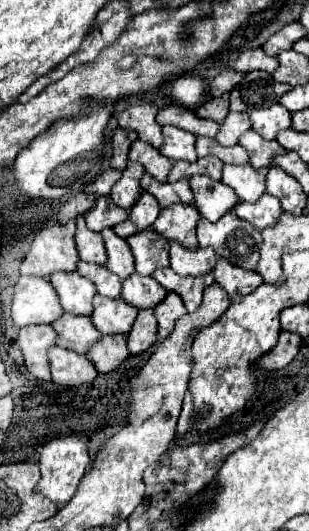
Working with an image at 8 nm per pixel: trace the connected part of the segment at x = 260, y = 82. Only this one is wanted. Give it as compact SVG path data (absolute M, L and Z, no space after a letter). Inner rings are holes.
M250 71L244 81L236 85L230 93L230 111L246 111L272 107L280 101L284 93L292 87L286 83L278 83L266 71Z

